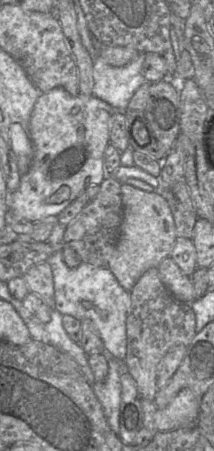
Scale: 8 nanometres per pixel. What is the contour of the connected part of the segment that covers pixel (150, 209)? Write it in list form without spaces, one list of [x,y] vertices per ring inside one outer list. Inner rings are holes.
[[[123,183],[121,185],[121,197],[123,219],[120,227],[120,237],[108,261],[107,268],[115,275],[120,285],[130,292],[147,270],[157,268],[163,259],[170,256],[177,236],[171,209],[162,195],[157,192],[143,191]]]

